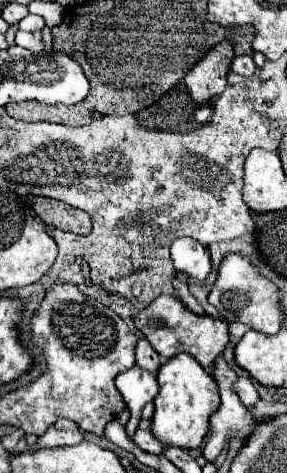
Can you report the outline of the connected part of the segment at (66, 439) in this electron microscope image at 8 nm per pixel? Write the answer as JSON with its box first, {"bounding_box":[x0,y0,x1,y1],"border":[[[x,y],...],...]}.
{"bounding_box":[35,419,85,449],"border":[[[61,419],[57,423],[53,423],[47,433],[43,433],[35,445],[35,449],[41,447],[63,447],[63,445],[77,445],[85,441],[83,431],[69,419]]]}

